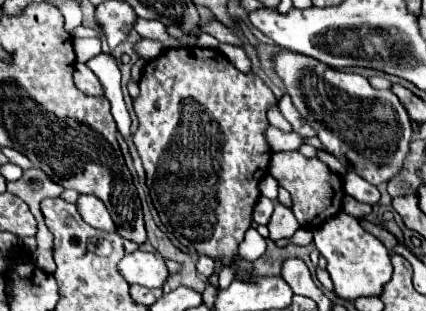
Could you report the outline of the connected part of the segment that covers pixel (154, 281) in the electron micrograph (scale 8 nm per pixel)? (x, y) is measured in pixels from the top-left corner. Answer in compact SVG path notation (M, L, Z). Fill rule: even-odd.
M136 250L120 260L120 274L128 284L140 284L146 288L162 288L168 280L166 260L158 254Z

